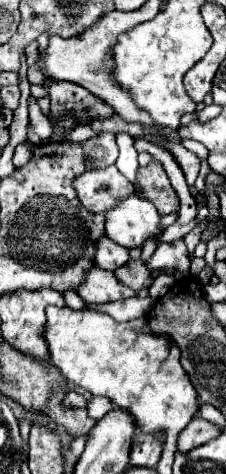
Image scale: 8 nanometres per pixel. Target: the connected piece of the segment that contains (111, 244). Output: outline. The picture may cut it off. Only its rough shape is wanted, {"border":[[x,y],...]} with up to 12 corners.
{"border":[[100,236],[96,242],[98,268],[116,270],[126,264],[128,248]]}

